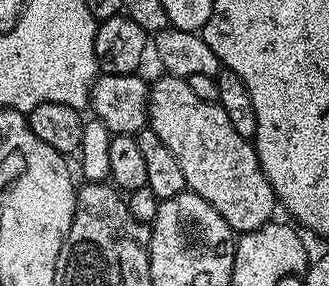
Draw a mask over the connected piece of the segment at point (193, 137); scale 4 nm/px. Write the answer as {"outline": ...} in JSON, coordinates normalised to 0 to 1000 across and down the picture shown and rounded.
{"outline":[[[495,266],[453,304],[453,451],[498,490],[559,598],[574,675],[608,685],[681,755],[717,811],[751,818],[836,759],[839,696],[815,615],[796,598],[763,486],[729,476],[660,357],[608,350],[559,273]]]}

